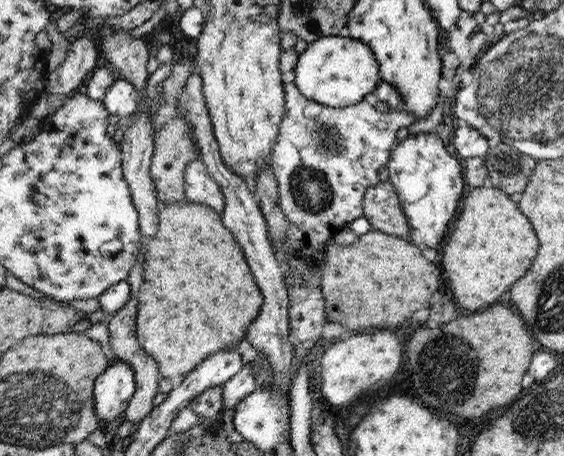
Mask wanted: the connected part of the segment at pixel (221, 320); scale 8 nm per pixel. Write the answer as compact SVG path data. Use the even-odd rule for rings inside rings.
M183 200L176 203L168 203L162 206L160 217L160 232L158 236L153 236L151 242L149 242L149 249L146 252L146 258L148 258L148 268L146 268L146 284L140 292L140 300L142 300L142 306L140 306L140 318L138 318L138 332L140 332L139 339L141 345L159 362L161 373L163 378L174 378L175 376L182 376L182 373L188 373L197 368L202 361L210 357L211 354L229 348L229 346L235 346L237 342L245 340L245 336L248 336L248 329L258 313L261 310L264 298L261 293L260 287L257 285L257 281L254 278L253 271L250 272L246 260L244 260L244 254L238 246L238 242L232 238L232 234L222 226L222 220L220 220L220 212L217 212L213 208L206 204L200 204L199 202L189 202Z

